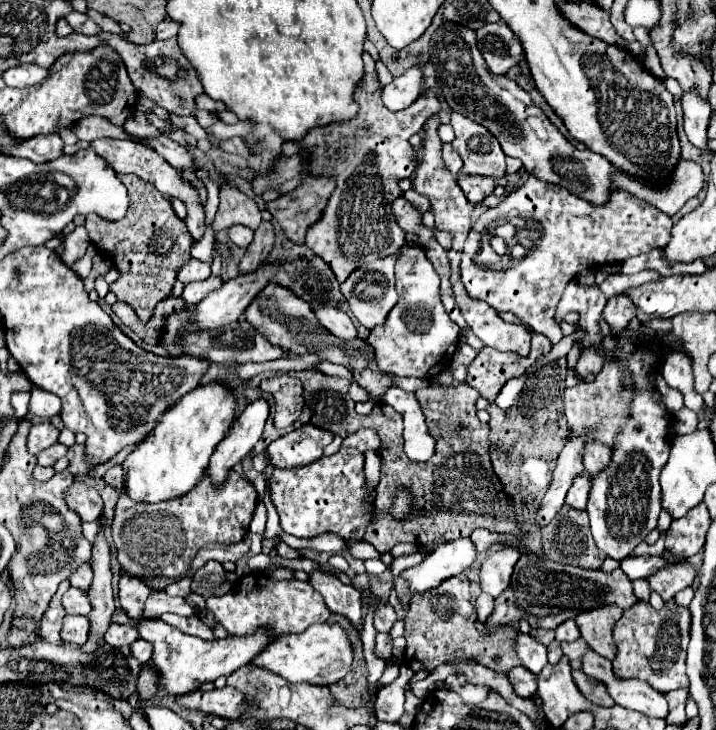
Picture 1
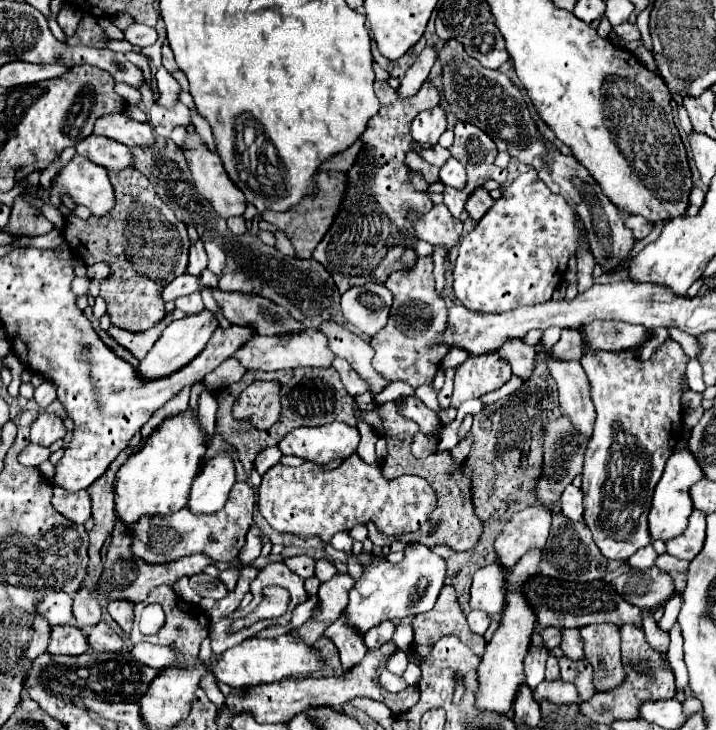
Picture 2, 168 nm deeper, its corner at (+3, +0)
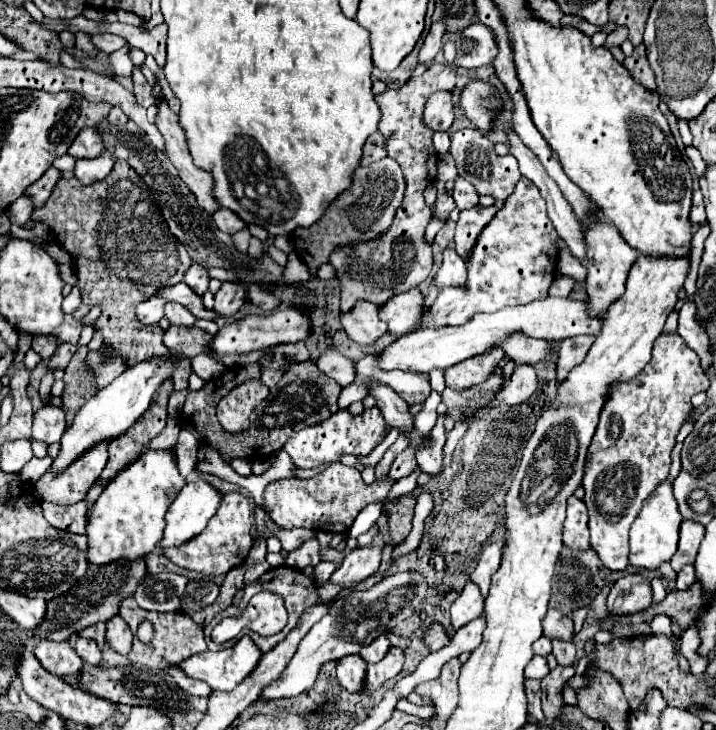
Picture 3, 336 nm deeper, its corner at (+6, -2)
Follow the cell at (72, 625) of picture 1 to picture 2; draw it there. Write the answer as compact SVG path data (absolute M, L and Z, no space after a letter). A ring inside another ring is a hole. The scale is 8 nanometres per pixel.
M55 625L51 627L51 641L47 645L47 653L51 655L83 655L89 649L85 635L71 625Z

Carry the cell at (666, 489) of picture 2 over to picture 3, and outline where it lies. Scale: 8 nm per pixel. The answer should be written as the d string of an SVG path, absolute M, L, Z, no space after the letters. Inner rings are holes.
M666 479L658 485L658 489L652 493L652 497L648 497L640 515L632 523L632 529L630 529L630 565L640 567L640 569L658 569L662 561L670 561L672 555L676 553L682 519L684 517L680 517L676 499L672 497L672 481Z

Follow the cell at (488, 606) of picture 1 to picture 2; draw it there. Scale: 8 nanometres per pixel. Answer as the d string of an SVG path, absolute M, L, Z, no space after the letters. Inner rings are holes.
M471 611L467 615L467 623L469 623L473 633L483 635L487 631L487 627L489 627L489 615L485 611Z

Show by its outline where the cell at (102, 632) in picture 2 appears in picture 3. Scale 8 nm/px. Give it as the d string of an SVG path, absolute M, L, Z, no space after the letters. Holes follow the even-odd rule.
M78 637L74 649L76 649L76 653L80 653L80 657L82 657L86 663L90 663L90 665L98 665L98 663L102 661L102 651L100 651L100 647L96 645L96 641L88 641L88 639L84 639L84 637Z

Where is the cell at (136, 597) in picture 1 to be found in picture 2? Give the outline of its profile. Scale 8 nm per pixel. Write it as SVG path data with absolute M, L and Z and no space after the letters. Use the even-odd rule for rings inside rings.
M115 601L107 605L109 615L117 621L117 625L129 635L131 631L131 623L133 623L133 603L123 603L123 601Z

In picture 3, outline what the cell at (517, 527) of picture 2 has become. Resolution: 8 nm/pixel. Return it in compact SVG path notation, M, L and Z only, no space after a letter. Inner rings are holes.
M498 539L498 541L486 545L484 551L482 551L482 555L480 555L480 561L478 561L476 569L474 569L472 575L470 575L470 579L472 579L474 583L478 583L478 587L480 587L480 591L482 591L484 597L488 595L488 587L490 587L492 575L494 575L494 573L498 571L498 567L500 567L500 557L502 557L502 553L504 553L504 541L506 541L506 539Z

